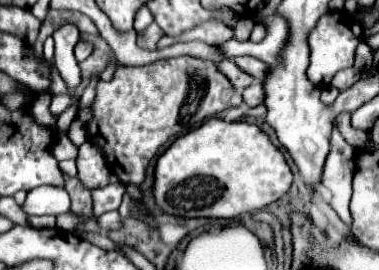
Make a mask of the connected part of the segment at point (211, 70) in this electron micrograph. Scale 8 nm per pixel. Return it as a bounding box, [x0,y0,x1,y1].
[87,57,243,185]

